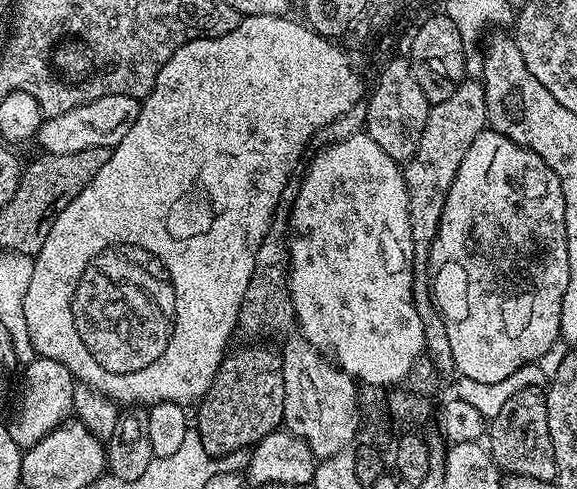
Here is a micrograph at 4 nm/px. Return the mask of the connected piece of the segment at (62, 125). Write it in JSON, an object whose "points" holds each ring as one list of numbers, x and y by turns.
{"points":[[126,94,103,96,99,100,91,100,82,106,71,108,71,112,63,112,54,118,46,117,37,129,35,142,47,154,66,154,67,152,83,152,83,148,112,148,120,144,123,136,135,124,141,111,141,102]]}

